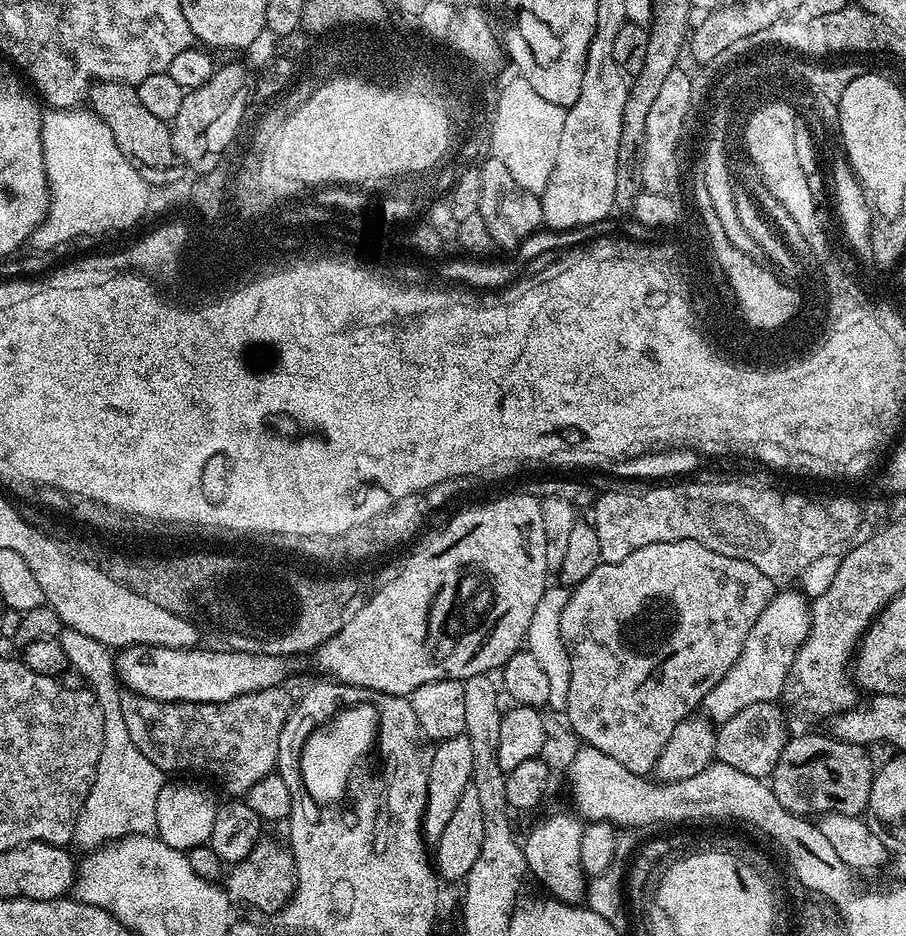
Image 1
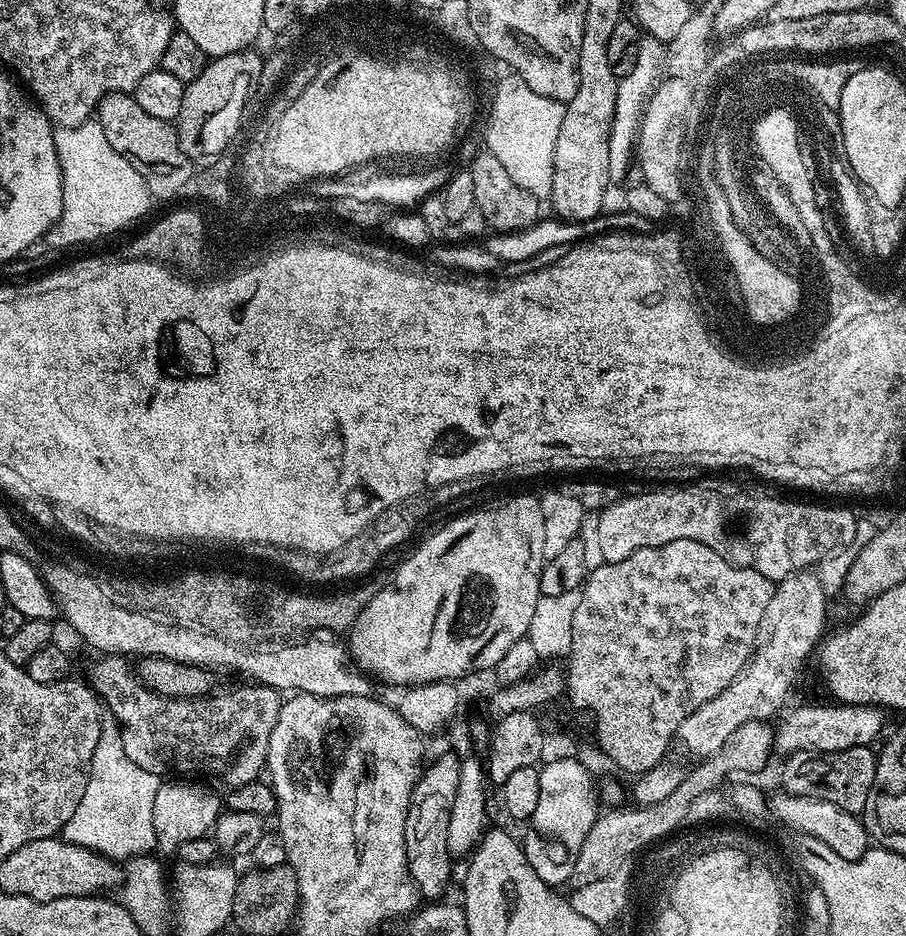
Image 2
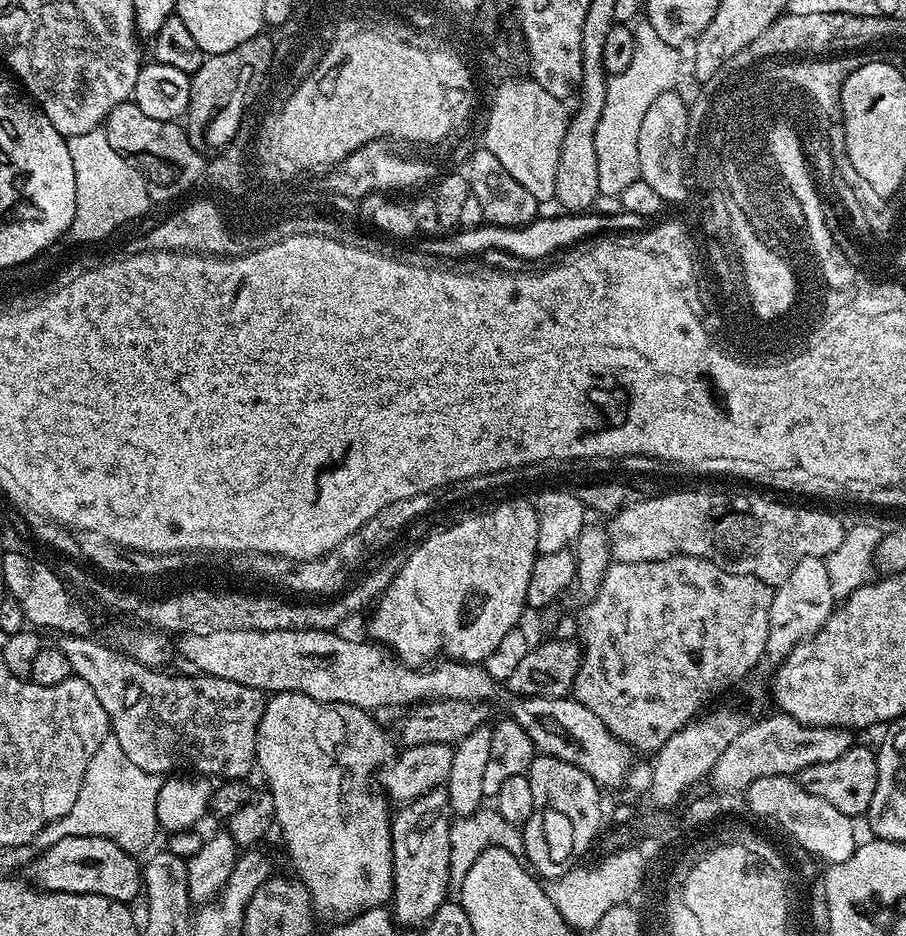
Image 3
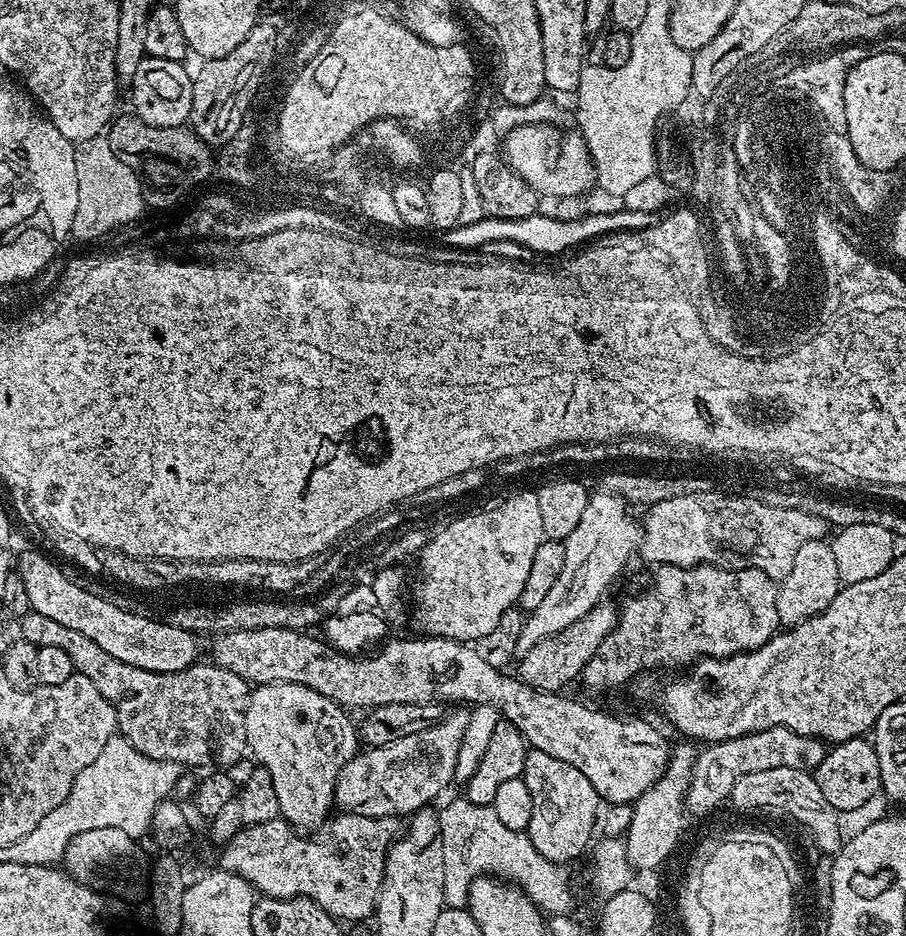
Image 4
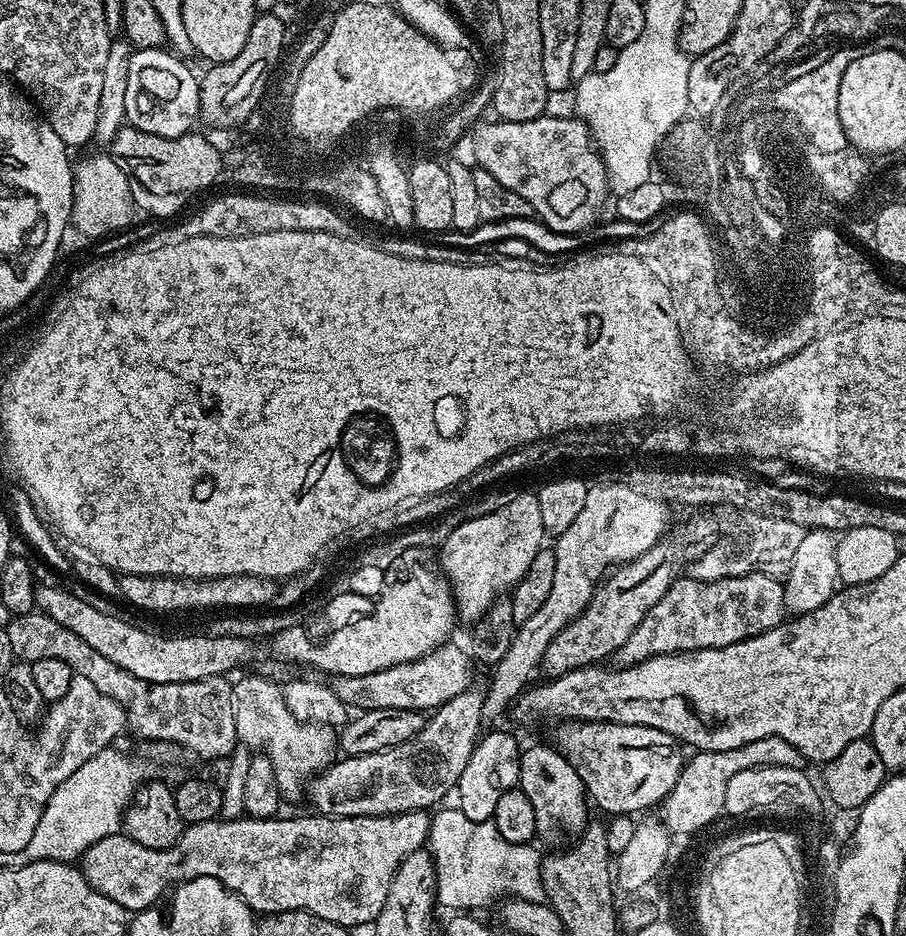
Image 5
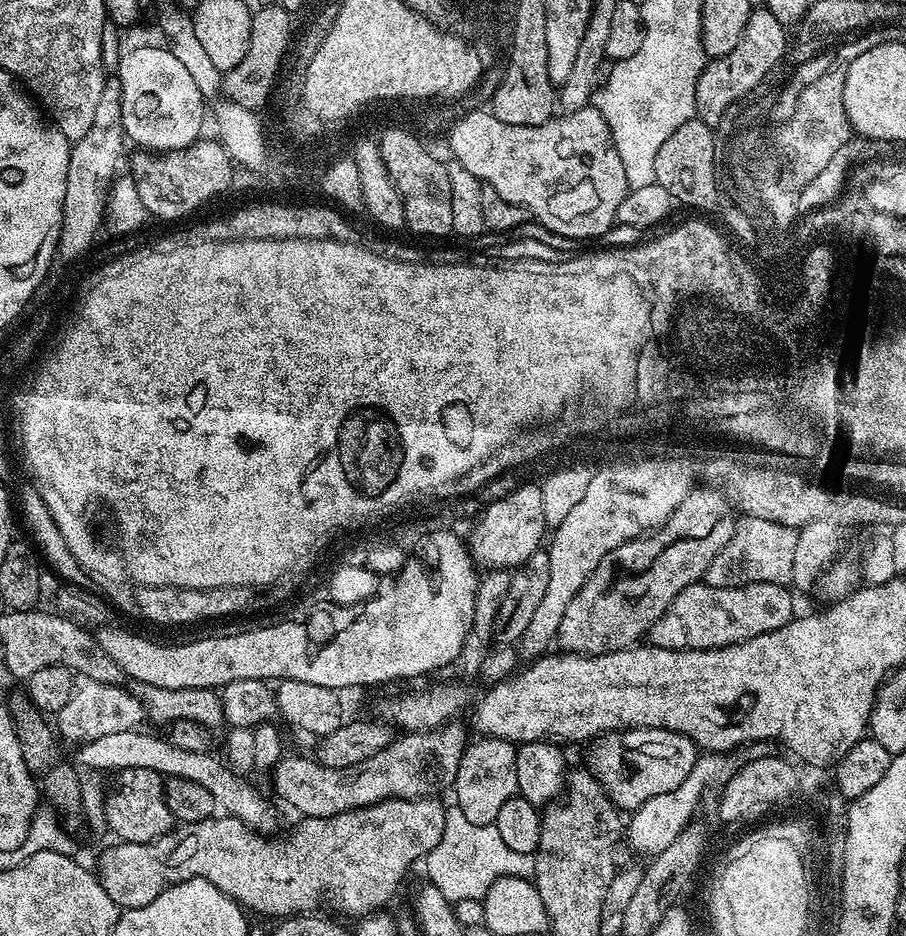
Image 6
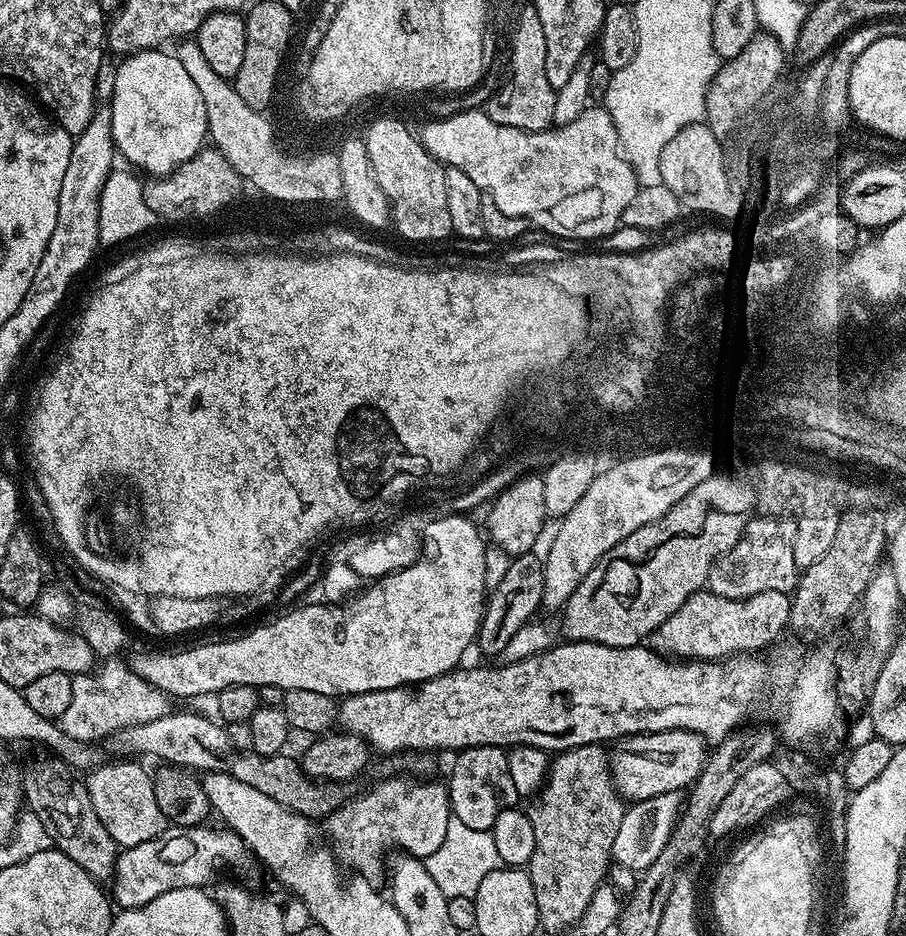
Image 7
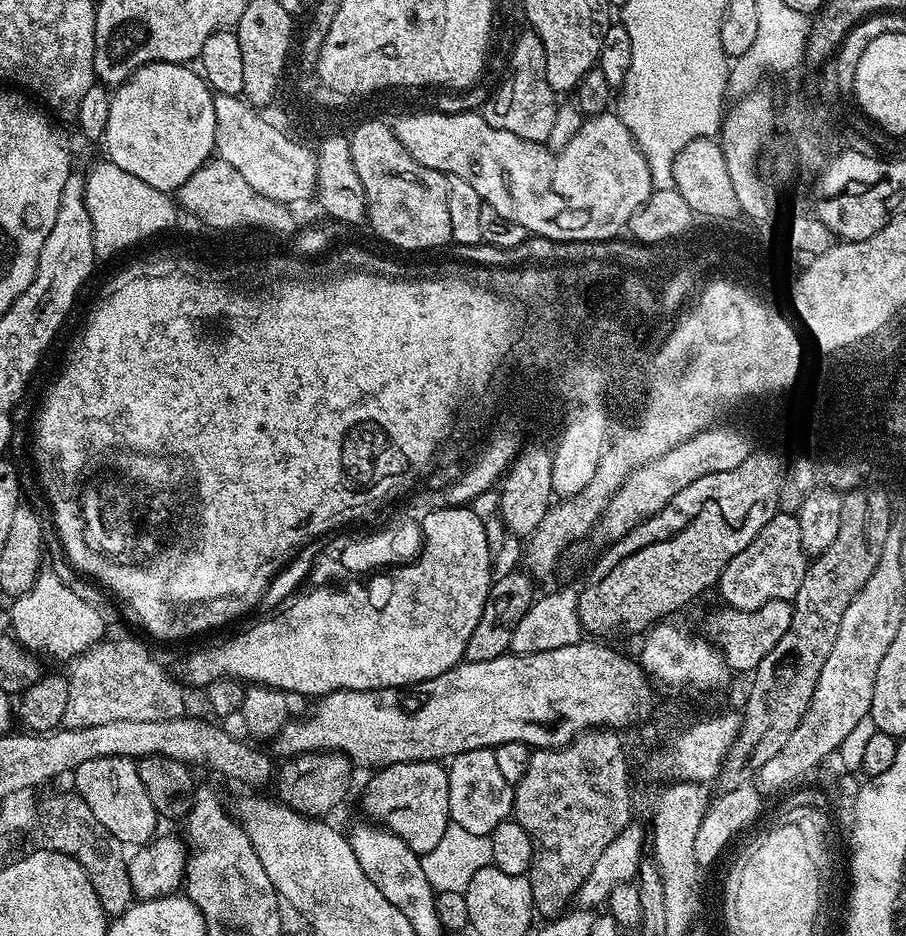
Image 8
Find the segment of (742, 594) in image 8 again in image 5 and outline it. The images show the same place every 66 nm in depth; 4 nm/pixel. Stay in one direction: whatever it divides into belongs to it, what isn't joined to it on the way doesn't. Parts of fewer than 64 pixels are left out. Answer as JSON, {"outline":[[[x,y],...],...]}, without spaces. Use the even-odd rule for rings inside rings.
{"outline":[[[736,510],[731,515],[716,543],[711,544],[691,565],[691,575],[697,580],[721,580],[757,572],[783,581],[792,565],[794,550],[798,550],[806,529],[797,522],[763,517],[762,514]]]}

